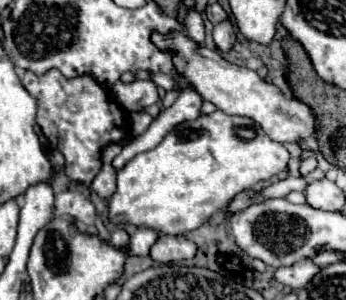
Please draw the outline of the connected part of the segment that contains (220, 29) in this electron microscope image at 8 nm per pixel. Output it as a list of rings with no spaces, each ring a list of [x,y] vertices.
[[[226,21],[214,27],[214,43],[216,43],[216,49],[222,53],[228,53],[234,47],[236,31],[234,31],[232,21]]]

